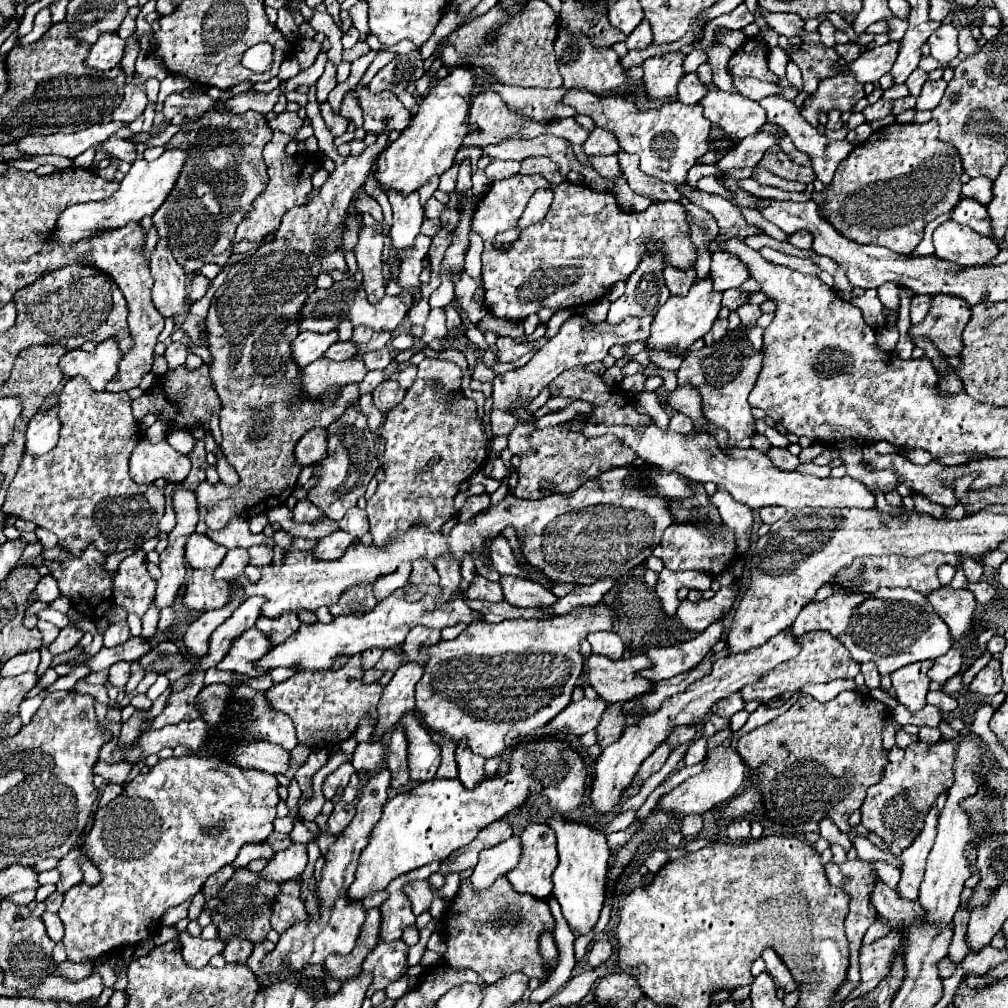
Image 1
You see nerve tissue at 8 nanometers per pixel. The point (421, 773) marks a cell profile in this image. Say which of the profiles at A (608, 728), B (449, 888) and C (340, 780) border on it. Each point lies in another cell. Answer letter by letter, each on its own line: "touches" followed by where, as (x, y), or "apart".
A: apart
B: apart
C: apart

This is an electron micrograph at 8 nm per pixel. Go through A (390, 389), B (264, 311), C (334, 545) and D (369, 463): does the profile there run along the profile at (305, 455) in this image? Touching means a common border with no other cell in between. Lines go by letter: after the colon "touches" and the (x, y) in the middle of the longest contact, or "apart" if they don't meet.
A: apart
B: touches (300, 438)
C: apart
D: touches (326, 447)

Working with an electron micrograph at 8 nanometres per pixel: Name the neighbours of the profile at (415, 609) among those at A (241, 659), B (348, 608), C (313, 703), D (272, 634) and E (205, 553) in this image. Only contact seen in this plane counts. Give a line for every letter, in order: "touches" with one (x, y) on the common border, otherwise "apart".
A: touches (260, 659)
B: touches (356, 614)
C: touches (314, 671)
D: touches (289, 638)
E: apart

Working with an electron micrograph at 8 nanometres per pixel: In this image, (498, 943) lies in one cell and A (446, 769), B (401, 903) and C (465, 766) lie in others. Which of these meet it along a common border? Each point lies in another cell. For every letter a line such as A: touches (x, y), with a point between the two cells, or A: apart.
A: apart
B: apart
C: apart

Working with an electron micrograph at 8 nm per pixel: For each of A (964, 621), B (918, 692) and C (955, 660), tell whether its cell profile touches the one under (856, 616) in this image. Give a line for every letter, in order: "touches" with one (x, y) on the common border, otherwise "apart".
A: touches (938, 616)
B: touches (910, 663)
C: touches (944, 653)

